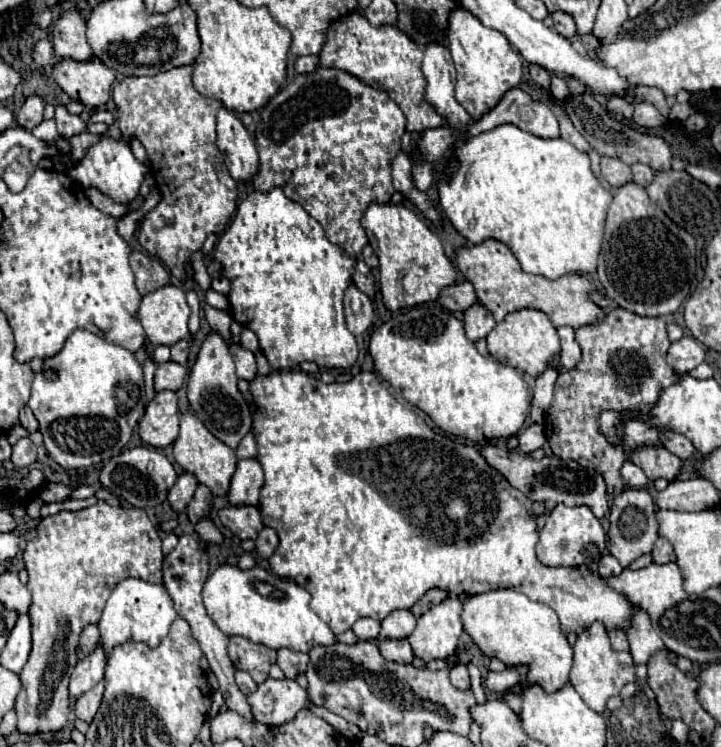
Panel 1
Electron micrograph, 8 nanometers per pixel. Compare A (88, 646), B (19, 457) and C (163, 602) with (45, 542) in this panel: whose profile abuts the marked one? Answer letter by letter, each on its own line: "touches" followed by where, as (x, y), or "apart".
A: touches (79, 638)
B: apart
C: touches (116, 586)

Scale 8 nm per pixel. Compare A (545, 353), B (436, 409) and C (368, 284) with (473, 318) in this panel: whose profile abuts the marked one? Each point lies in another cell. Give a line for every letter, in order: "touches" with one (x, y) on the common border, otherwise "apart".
A: touches (491, 330)
B: touches (465, 332)
C: apart

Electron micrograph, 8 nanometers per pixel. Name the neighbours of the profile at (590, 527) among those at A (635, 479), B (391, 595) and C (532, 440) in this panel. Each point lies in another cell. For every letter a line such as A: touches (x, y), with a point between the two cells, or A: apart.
A: apart
B: touches (557, 567)
C: apart

